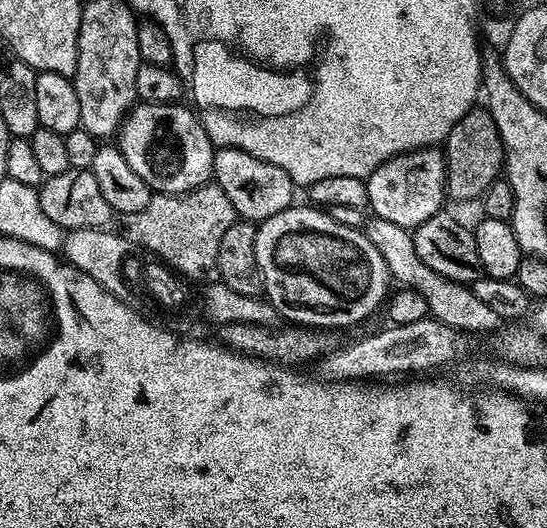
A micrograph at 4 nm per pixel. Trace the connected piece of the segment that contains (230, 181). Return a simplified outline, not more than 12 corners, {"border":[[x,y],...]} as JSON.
{"border":[[217,147],[213,179],[238,216],[294,206],[293,178],[243,149]]}

